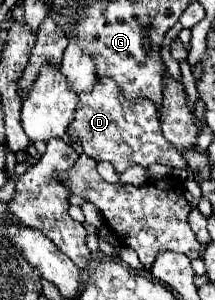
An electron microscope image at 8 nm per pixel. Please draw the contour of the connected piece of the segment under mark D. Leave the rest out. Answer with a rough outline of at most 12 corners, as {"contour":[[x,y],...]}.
{"contour":[[111,78],[79,96],[71,138],[131,166],[185,168],[151,100],[127,100]]}

